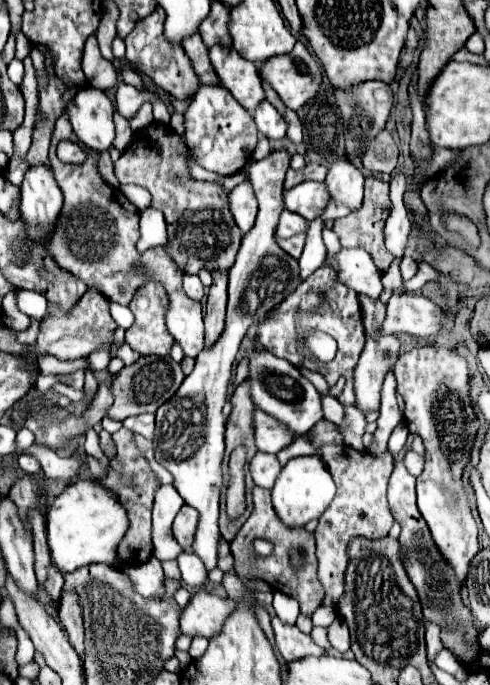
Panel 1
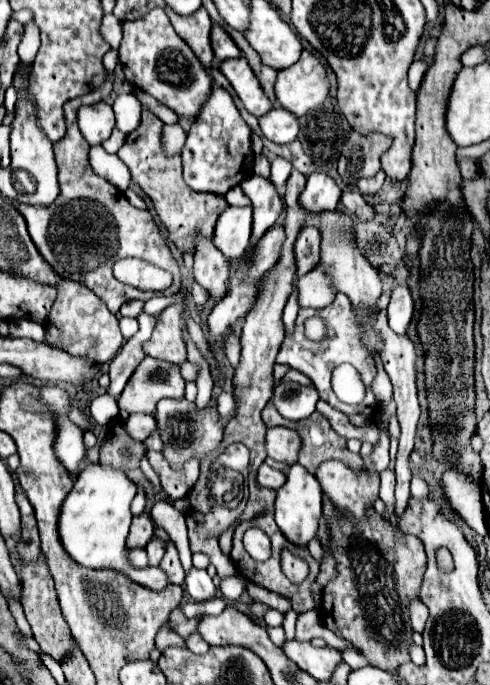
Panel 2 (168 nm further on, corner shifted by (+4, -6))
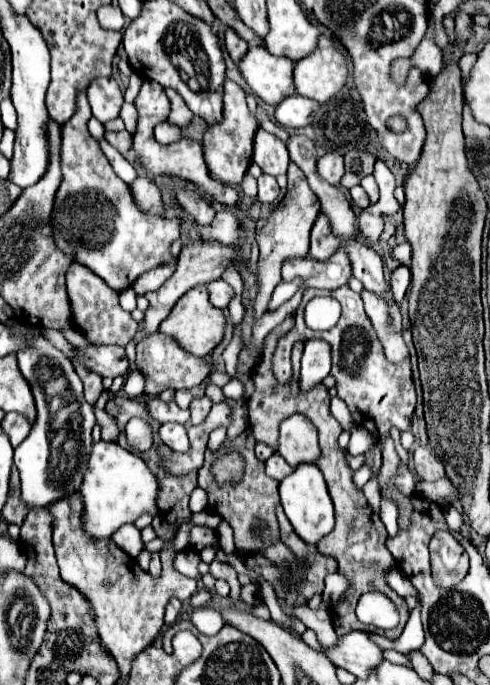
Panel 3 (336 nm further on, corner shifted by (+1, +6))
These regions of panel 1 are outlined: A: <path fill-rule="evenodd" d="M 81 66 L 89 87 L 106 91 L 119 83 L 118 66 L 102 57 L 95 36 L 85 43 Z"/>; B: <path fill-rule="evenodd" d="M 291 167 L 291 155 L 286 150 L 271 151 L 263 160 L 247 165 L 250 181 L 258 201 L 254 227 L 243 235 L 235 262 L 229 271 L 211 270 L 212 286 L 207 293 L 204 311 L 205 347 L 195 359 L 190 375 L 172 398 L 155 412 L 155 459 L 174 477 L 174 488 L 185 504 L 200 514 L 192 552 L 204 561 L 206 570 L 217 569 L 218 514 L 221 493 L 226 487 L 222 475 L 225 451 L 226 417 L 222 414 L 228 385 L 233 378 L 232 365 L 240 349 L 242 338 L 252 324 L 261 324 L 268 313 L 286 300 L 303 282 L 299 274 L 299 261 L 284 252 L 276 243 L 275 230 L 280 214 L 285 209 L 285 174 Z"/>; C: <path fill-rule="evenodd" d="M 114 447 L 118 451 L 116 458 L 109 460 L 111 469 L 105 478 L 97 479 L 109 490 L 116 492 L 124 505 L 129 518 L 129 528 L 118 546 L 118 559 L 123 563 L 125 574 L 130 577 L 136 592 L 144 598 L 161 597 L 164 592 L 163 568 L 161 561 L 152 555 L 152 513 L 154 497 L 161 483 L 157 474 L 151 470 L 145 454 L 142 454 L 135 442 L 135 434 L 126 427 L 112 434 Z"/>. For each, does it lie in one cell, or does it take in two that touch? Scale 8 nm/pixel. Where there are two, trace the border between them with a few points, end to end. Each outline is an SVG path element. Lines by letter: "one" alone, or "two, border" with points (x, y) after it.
A: one
B: two, border (229, 271), (226, 285), (224, 325), (215, 340), (208, 347), (205, 347)
C: two, border (151, 555), (141, 563), (124, 566)

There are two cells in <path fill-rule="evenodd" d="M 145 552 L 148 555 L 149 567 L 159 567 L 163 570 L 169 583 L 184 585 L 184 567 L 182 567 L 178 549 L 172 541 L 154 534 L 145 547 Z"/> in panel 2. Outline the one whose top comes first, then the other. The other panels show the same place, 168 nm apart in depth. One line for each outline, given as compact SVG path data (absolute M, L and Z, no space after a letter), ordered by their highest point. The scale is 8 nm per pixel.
M156 534L149 540L145 547L145 552L149 559L149 567L158 567L158 563L161 562L164 553L166 553L166 543L166 538L160 538Z
M172 541L166 543L166 553L160 563L158 563L160 570L165 572L169 583L183 586L185 579L184 567L179 558L178 549L174 546Z

